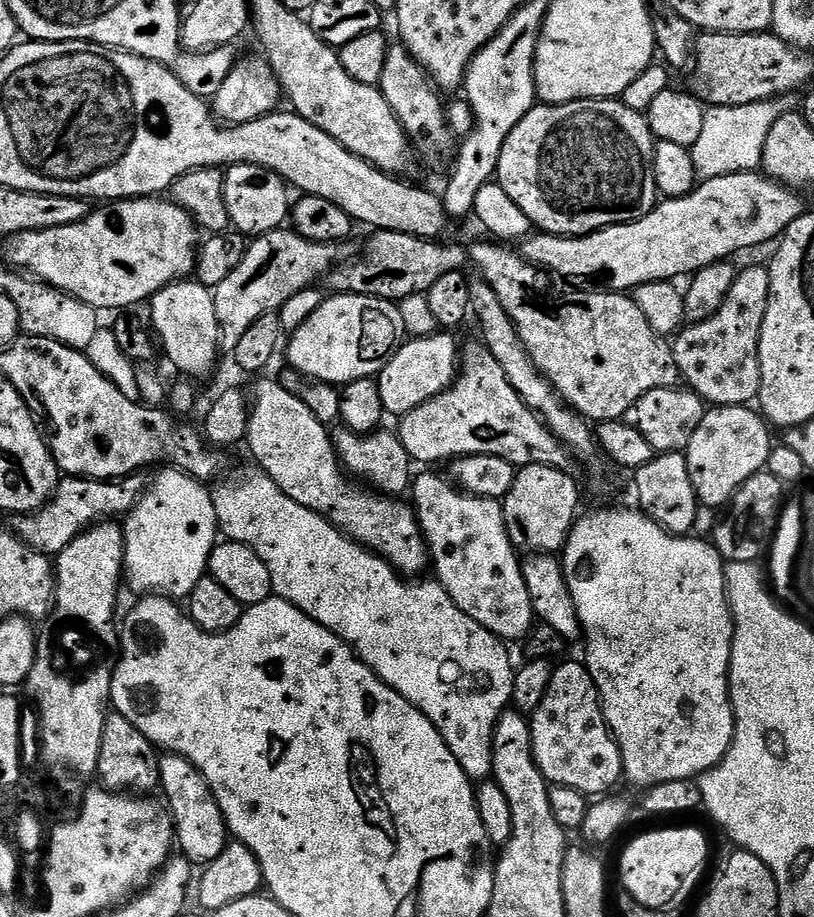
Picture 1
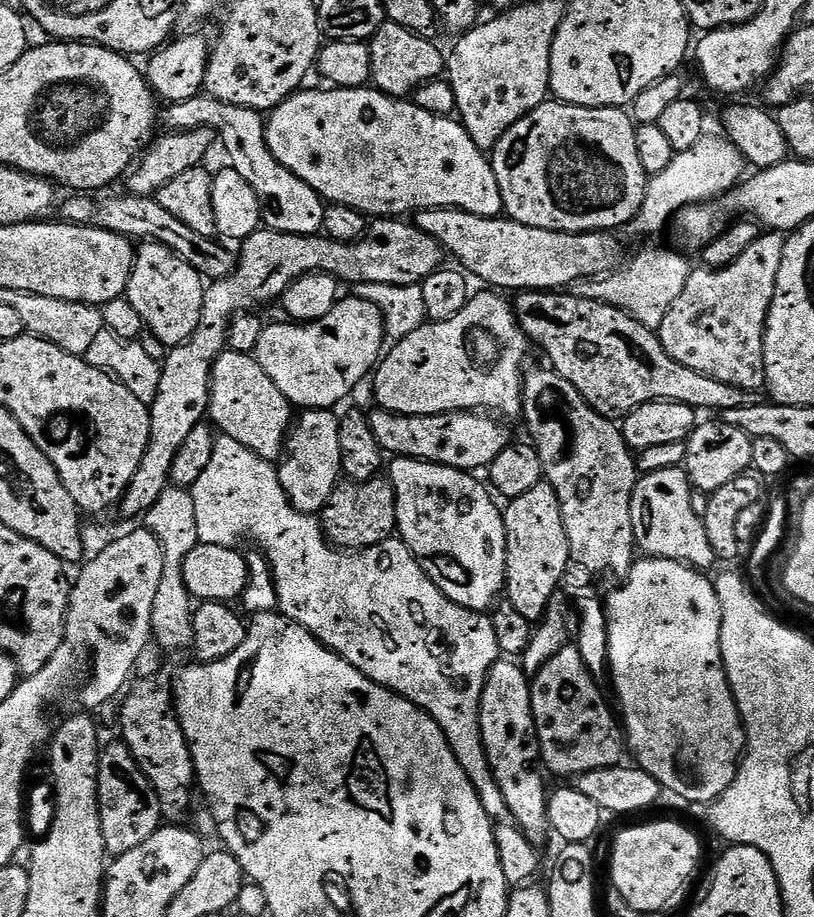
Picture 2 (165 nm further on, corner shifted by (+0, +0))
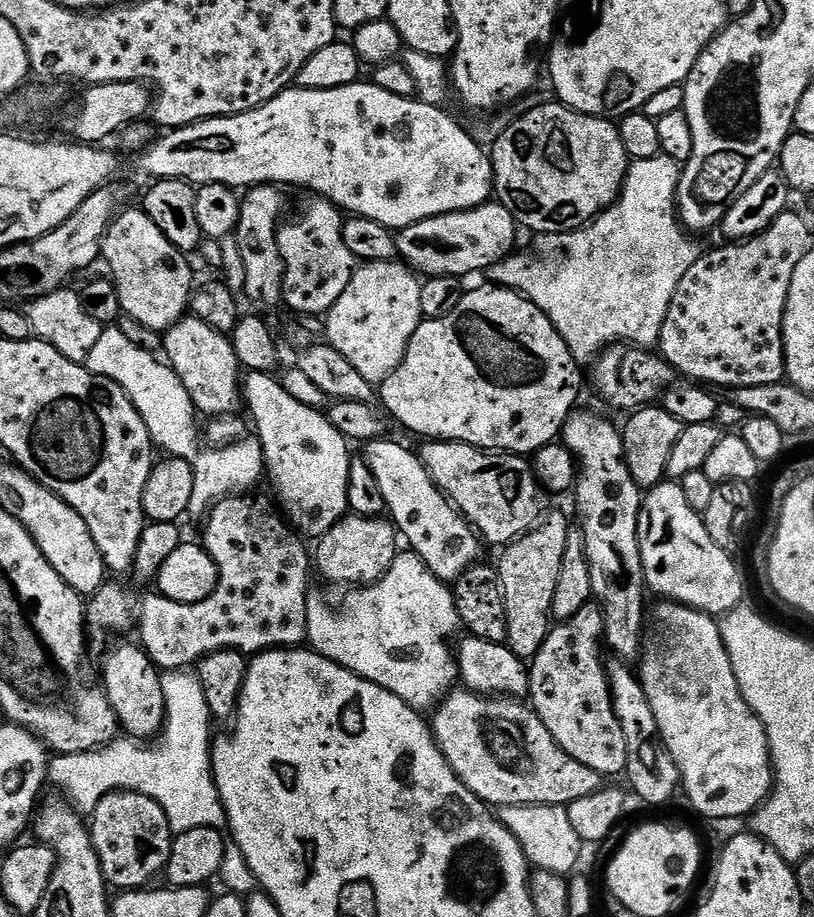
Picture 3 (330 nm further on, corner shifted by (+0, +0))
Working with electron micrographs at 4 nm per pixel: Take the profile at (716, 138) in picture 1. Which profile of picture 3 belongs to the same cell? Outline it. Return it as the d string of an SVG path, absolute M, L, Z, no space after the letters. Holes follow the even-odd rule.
M663 154L645 160L632 160L628 166L628 173L624 179L620 197L603 214L597 216L595 220L584 225L584 227L577 228L574 232L546 232L537 235L535 237L536 245L533 246L532 252L526 253L525 256L513 254L504 260L499 260L497 264L490 266L482 273L483 279L488 279L485 281L489 285L510 288L513 292L519 292L521 296L526 297L530 302L534 302L534 306L538 306L538 310L542 310L542 314L546 314L550 318L554 330L558 330L558 334L566 342L570 354L581 366L591 365L605 348L614 344L635 344L636 347L645 350L659 345L662 322L666 318L666 310L670 310L674 290L678 290L678 282L682 282L682 274L686 274L686 270L690 270L690 266L694 266L694 262L702 254L702 248L699 248L692 241L695 239L685 231L678 219L676 191L680 185L681 171L681 165L676 164L674 158Z

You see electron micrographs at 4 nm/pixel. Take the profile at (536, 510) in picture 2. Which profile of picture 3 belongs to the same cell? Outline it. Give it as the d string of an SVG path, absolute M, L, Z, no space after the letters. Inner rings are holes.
M551 512L531 532L525 532L519 540L507 545L503 549L504 557L498 563L508 623L506 643L508 649L525 662L538 654L549 634L554 590L558 587L558 570L562 570L562 554L566 554L570 521L560 512Z

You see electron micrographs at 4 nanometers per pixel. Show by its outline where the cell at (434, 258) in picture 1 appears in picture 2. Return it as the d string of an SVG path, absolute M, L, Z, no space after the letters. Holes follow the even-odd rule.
M549 290L547 292L527 291L519 293L514 300L516 320L520 324L520 329L528 335L529 341L531 341L535 347L537 344L537 346L548 355L548 360L552 363L549 364L551 371L558 373L562 378L566 378L566 382L570 382L570 386L574 386L574 390L578 390L582 394L582 398L586 398L588 405L598 414L608 417L608 419L613 422L620 422L638 406L649 404L655 400L677 400L691 408L697 410L703 410L703 408L705 408L706 411L716 412L716 414L723 414L726 410L738 410L742 406L758 406L759 404L765 403L766 396L763 391L747 392L738 386L726 386L726 382L718 382L718 378L709 378L706 374L698 374L698 370L690 370L686 366L674 362L674 358L670 358L670 354L666 354L659 335L657 335L653 329L642 326L642 322L638 322L634 319L629 312L623 312L621 308L615 308L614 306L603 304L597 300L585 300L584 297L579 294L573 294L573 296L568 295L572 294L565 294L560 290Z

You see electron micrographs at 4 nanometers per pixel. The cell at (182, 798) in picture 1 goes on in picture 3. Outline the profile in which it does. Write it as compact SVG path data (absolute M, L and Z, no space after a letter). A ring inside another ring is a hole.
M132 644L118 645L105 658L102 684L107 691L110 706L114 706L114 714L120 720L121 729L133 740L148 742L159 736L164 728L165 702L162 698L161 669L157 668L143 648Z

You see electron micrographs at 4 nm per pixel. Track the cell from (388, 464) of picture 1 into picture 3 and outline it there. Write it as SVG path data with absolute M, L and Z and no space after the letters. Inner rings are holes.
M370 516L342 517L324 536L314 544L314 568L321 572L332 584L348 584L344 586L363 586L372 584L386 570L390 570L390 562L394 562L398 551L398 533L396 525L388 518Z

